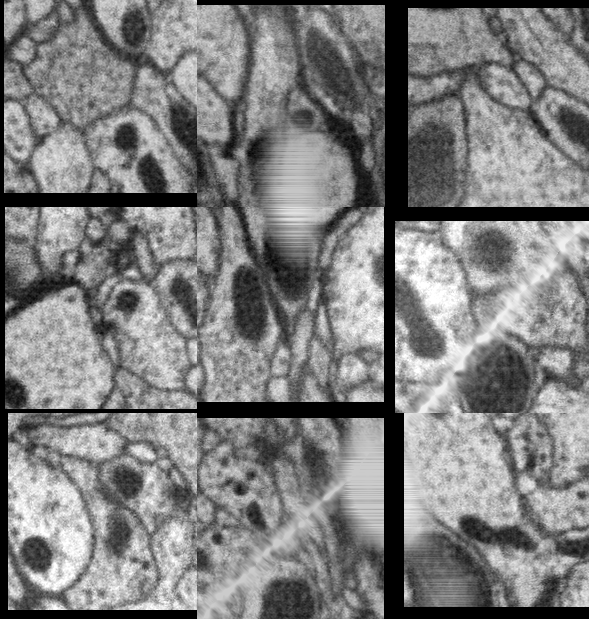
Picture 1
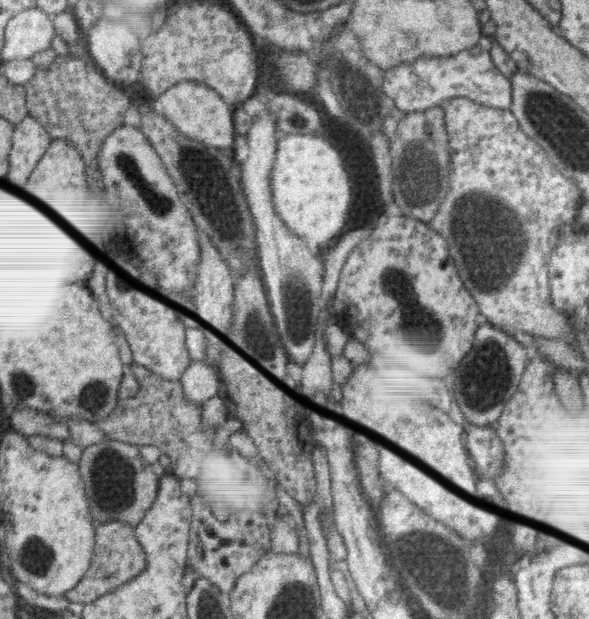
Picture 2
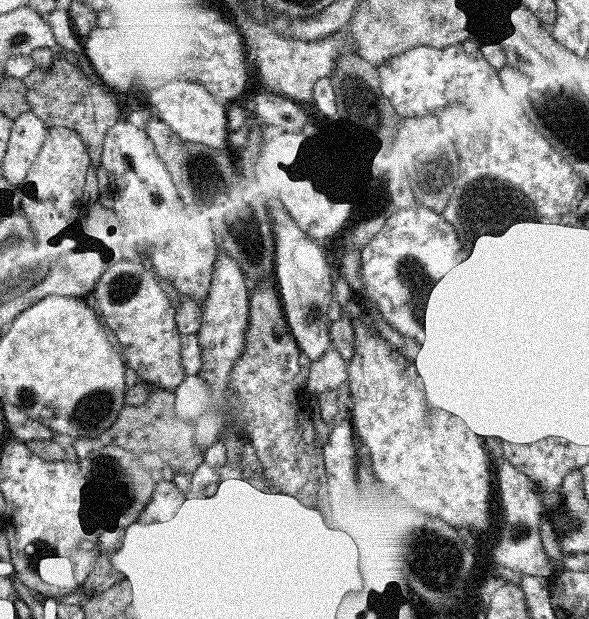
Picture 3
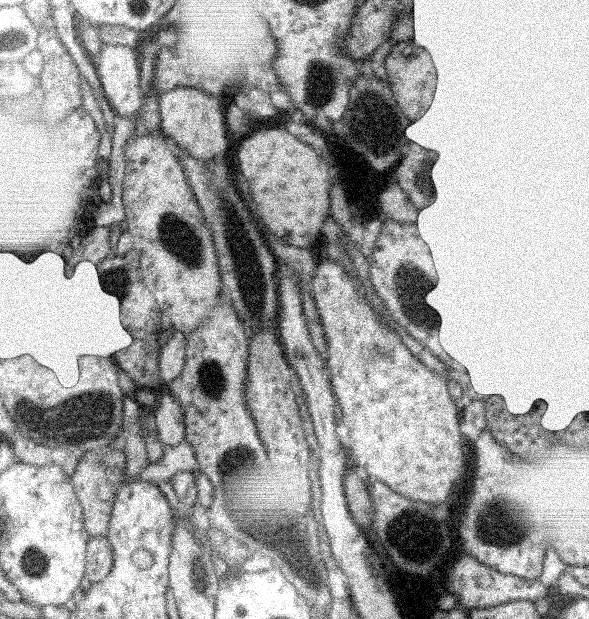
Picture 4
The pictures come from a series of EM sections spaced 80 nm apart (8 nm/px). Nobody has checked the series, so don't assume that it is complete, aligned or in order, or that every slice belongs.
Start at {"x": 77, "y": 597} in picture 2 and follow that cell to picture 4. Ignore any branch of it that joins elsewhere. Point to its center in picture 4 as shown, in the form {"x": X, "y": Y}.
{"x": 100, "y": 555}

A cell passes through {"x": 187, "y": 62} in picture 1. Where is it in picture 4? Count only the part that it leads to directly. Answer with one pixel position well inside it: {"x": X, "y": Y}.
{"x": 191, "y": 120}

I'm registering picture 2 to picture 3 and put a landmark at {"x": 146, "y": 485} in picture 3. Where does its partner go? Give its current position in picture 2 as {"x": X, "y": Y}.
{"x": 143, "y": 480}

